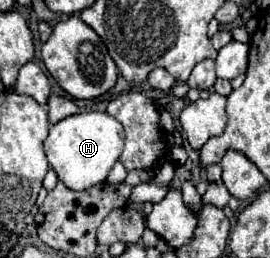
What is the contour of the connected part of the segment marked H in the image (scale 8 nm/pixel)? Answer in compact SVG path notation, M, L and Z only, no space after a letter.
M96 111L78 113L50 127L50 133L44 141L44 151L58 179L72 191L84 191L92 185L106 181L108 173L112 171L114 163L122 153L124 147L122 133L124 133L122 125L108 113L96 113Z

